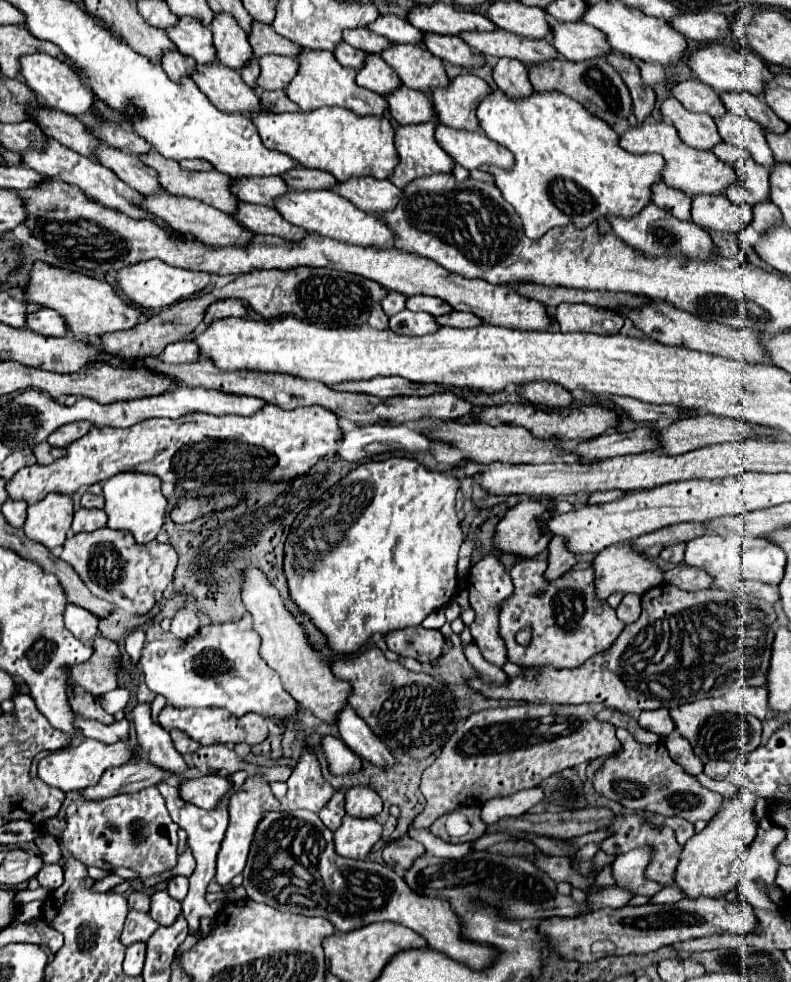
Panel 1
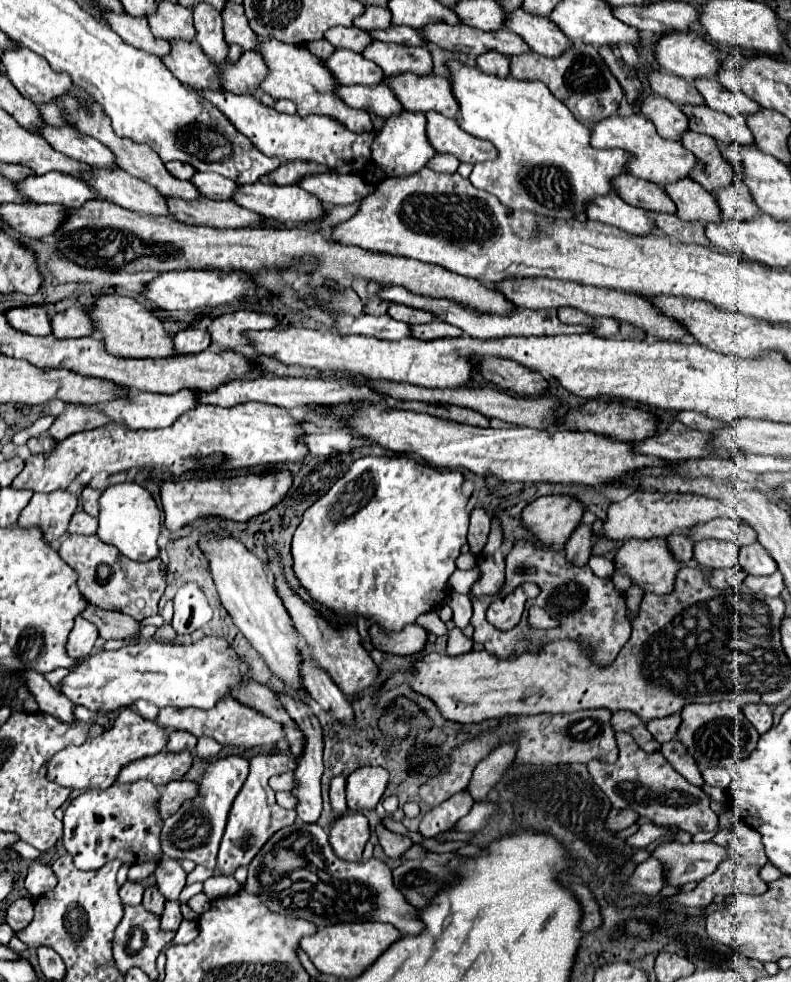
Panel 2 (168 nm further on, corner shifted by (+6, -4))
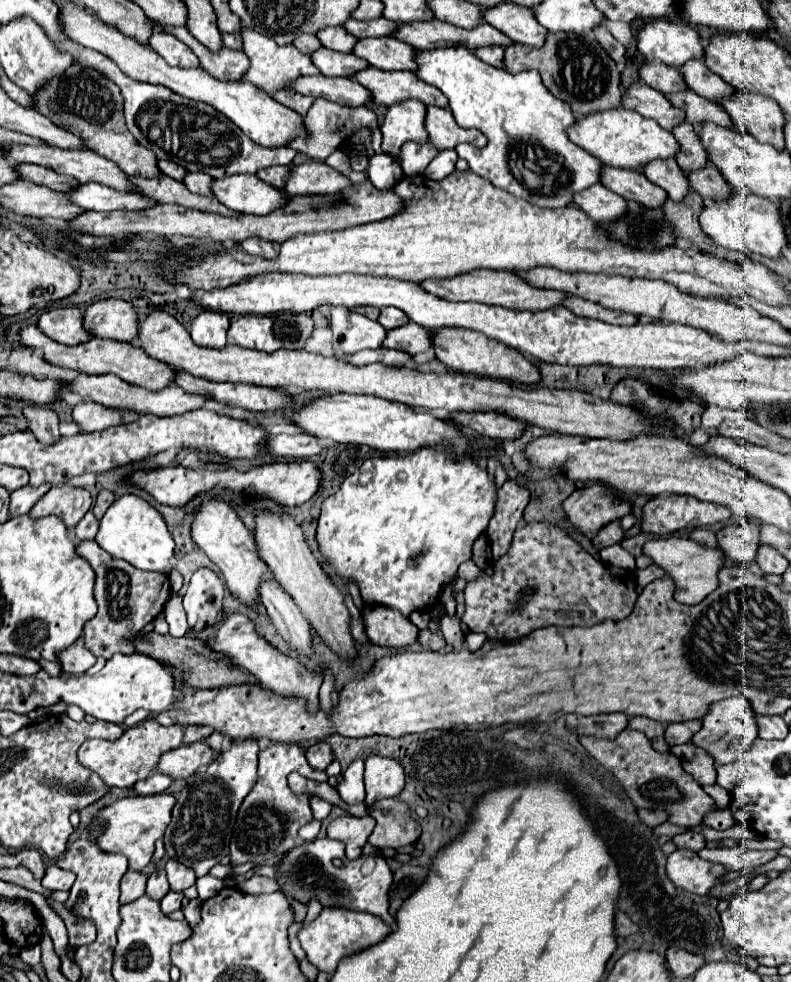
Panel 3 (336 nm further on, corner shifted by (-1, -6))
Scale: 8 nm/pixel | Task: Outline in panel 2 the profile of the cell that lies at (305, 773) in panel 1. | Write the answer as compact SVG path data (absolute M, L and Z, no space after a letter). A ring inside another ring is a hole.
M279 696L281 704L287 708L287 712L291 714L291 718L297 722L299 730L305 734L305 744L303 744L303 752L297 758L297 768L293 772L295 776L295 788L291 790L291 794L297 798L297 806L295 812L303 822L317 822L319 814L321 814L321 774L323 774L323 762L321 762L321 754L323 754L323 730L319 720L313 714L307 714L305 710L297 710L301 706L301 702L289 698L289 696Z

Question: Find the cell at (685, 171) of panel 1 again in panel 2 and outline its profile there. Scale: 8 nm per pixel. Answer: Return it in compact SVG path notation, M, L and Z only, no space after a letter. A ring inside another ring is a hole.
M633 114L627 118L611 116L611 118L601 120L591 132L591 144L595 148L623 148L623 150L631 152L633 160L629 160L627 172L637 178L649 180L653 184L659 184L659 186L667 186L671 182L689 178L691 170L697 164L695 154L689 154L689 150L685 150L685 146L681 142L663 140L657 134L653 122L649 122L649 118L643 118L639 114Z

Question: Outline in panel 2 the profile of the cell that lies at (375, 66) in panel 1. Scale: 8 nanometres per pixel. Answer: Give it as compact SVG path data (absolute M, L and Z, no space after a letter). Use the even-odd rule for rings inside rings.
M335 50L333 58L325 60L325 66L333 70L341 86L351 86L351 84L375 86L381 84L385 78L385 74L379 70L377 64L365 60L363 54L357 54L353 50Z

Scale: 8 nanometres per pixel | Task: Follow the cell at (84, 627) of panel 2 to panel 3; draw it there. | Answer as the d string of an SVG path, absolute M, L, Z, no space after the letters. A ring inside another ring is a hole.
M76 640L70 648L62 650L56 656L58 656L58 662L60 662L64 674L84 674L96 662L92 652L88 652L84 648L84 640Z

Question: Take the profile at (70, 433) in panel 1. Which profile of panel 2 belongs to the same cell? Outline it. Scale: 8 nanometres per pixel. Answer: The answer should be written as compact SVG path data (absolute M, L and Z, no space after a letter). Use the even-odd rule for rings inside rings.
M67 404L65 412L61 412L55 418L55 422L47 430L47 434L53 440L61 442L61 440L69 438L75 432L93 430L93 428L99 428L99 426L103 426L107 422L109 422L109 418L105 418L105 414L99 414L95 408L81 408L81 406Z

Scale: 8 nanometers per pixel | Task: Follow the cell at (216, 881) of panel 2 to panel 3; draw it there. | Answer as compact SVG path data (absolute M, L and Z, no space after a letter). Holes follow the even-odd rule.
M206 874L206 876L197 878L195 886L198 888L198 898L208 900L208 898L212 898L214 894L218 894L224 888L224 882L210 876L210 874Z

